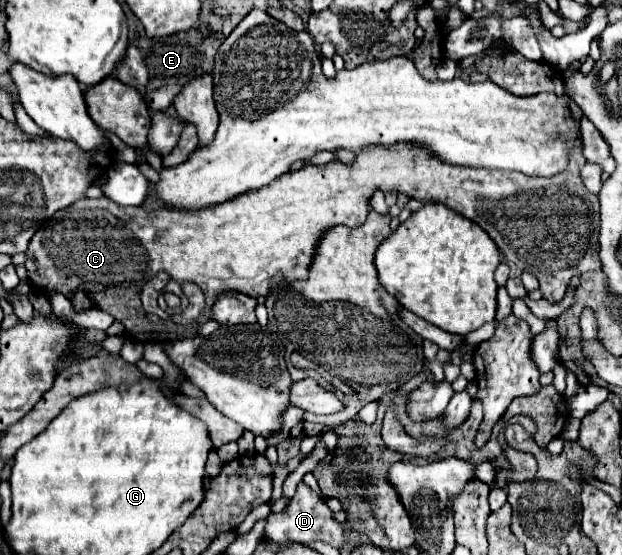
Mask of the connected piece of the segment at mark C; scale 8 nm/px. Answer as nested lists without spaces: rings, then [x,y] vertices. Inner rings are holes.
[[[581,142],[577,150],[573,150],[569,170],[553,178],[531,178],[505,170],[465,170],[463,166],[445,166],[443,162],[433,162],[429,154],[421,154],[421,150],[409,150],[409,146],[405,146],[405,150],[363,150],[361,154],[357,154],[353,166],[347,166],[343,162],[315,166],[307,162],[301,170],[287,172],[285,176],[273,180],[261,190],[249,190],[223,204],[213,204],[201,210],[157,208],[153,212],[145,212],[141,206],[117,206],[105,196],[99,200],[83,198],[69,208],[67,218],[51,218],[41,224],[25,252],[25,268],[33,282],[33,292],[43,292],[45,296],[61,292],[63,296],[71,298],[73,292],[81,290],[91,298],[97,310],[109,312],[117,322],[125,326],[125,332],[131,334],[131,338],[135,338],[137,342],[169,342],[169,336],[185,338],[193,336],[195,330],[189,332],[191,326],[177,326],[169,320],[161,320],[159,316],[145,314],[139,294],[141,288],[159,272],[169,274],[169,282],[179,282],[179,288],[165,287],[161,294],[167,292],[179,296],[183,309],[189,303],[180,289],[182,282],[195,282],[207,292],[207,282],[211,278],[233,278],[235,292],[245,292],[253,298],[267,296],[267,288],[275,280],[293,282],[297,278],[305,278],[309,262],[313,258],[313,250],[317,246],[317,238],[321,238],[323,230],[335,224],[345,224],[351,228],[359,226],[367,218],[369,198],[375,190],[397,190],[421,202],[441,202],[457,214],[479,224],[493,238],[493,242],[499,246],[509,262],[537,276],[545,300],[559,302],[565,294],[565,286],[569,286],[575,274],[601,270],[601,260],[597,256],[599,200],[583,186],[579,174],[581,164],[585,164],[585,158],[581,154]]]

